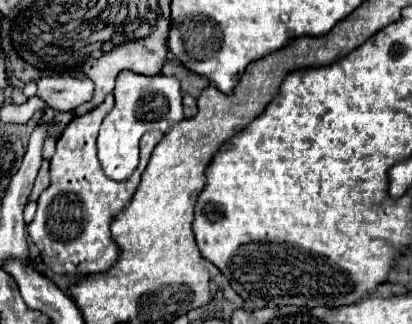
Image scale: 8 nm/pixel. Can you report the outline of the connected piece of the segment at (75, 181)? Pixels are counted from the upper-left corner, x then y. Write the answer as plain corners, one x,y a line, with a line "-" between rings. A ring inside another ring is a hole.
108,94
100,106
84,116
76,116
66,126
64,134
56,142
56,154
50,160
52,184
40,194
36,216
28,224
28,234
38,246
44,264
58,274
74,274
80,278
86,274
104,272
118,260
118,248
110,240
112,216
132,200
140,174
144,172
154,146
162,140
162,132
146,132
140,140
140,164
134,174
130,174
130,178
124,182
108,178
96,156
96,138
98,128
112,106
114,98

